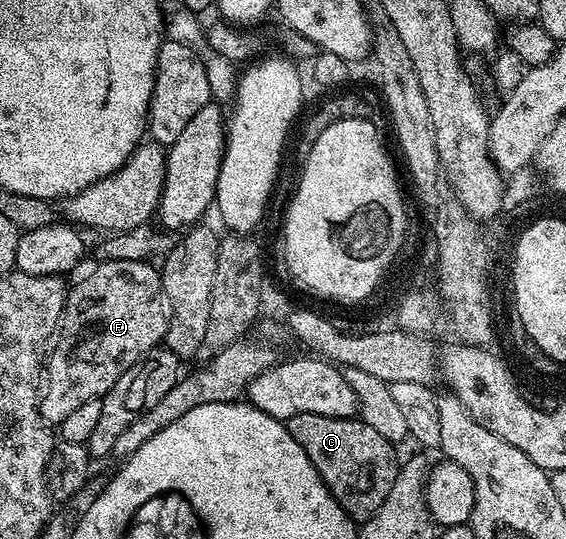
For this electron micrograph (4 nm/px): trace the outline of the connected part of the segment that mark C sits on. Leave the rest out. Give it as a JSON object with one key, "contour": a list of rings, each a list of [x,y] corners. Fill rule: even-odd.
{"contour":[[[300,412],[285,419],[284,425],[292,440],[304,448],[308,460],[312,460],[316,472],[348,517],[365,520],[373,516],[380,504],[384,504],[384,496],[388,496],[392,484],[396,484],[400,469],[400,458],[394,455],[395,443],[380,436],[358,416],[337,418]]]}

